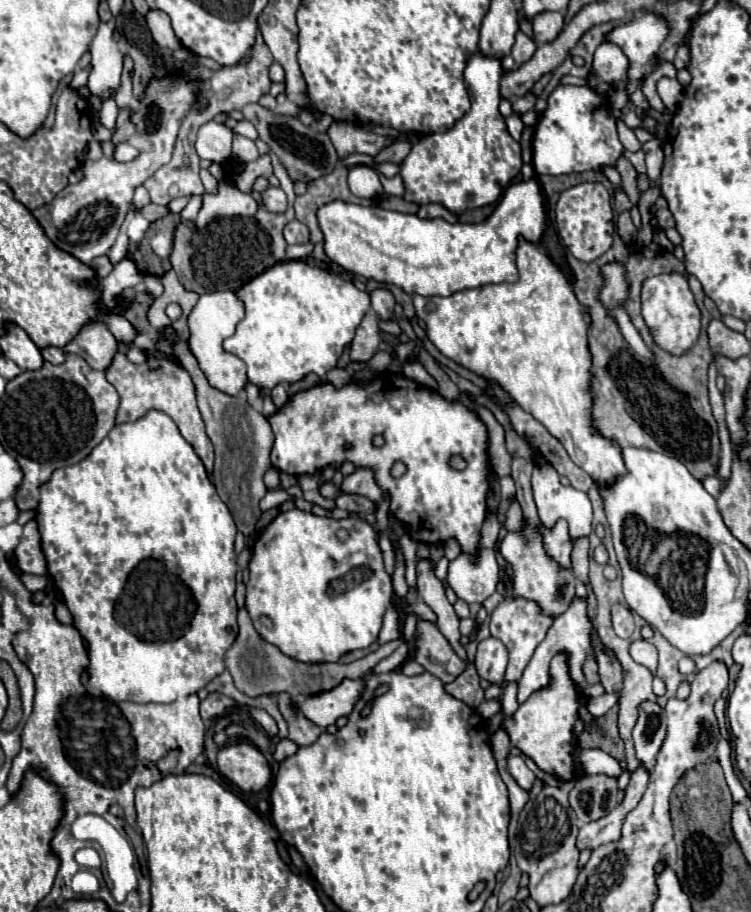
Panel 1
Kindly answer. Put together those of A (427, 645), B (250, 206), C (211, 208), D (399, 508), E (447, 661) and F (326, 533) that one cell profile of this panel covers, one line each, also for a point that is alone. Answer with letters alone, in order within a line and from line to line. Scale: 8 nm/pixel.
A E
B C
D
F

